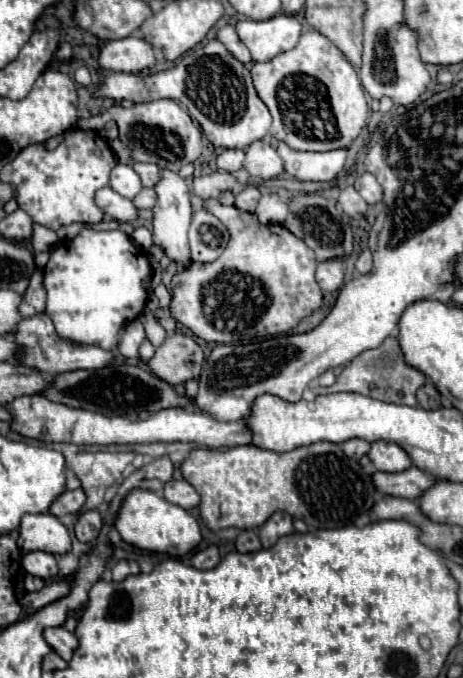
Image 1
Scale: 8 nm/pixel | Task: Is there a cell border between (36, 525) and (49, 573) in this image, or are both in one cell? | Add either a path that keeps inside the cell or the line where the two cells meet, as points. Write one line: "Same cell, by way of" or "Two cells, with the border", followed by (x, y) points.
Two cells, with the border (23, 555), (30, 553), (31, 551), (39, 550), (45, 551), (45, 553), (52, 553), (54, 556), (57, 557)

